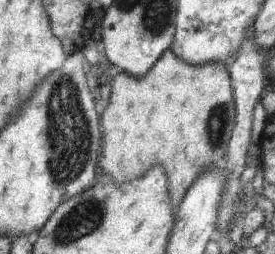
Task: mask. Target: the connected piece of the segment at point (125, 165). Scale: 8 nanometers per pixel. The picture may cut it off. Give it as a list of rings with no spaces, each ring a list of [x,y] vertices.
[[[166,50],[141,78],[115,71],[107,79],[111,83],[111,94],[109,104],[100,115],[103,133],[98,167],[100,179],[110,183],[128,183],[141,178],[154,166],[162,166],[167,175],[171,205],[176,210],[199,175],[212,165],[223,163],[237,114],[227,67],[220,62],[193,66],[174,55],[172,50]]]

